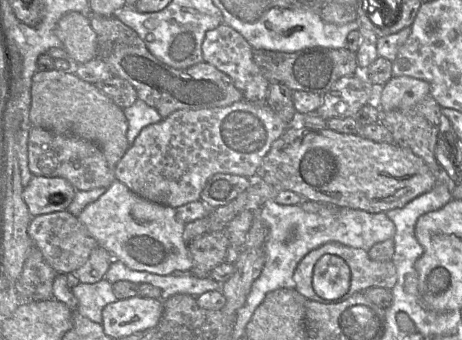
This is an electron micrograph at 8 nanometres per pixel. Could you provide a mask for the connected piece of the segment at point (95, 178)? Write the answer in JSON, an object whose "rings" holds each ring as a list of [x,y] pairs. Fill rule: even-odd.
{"rings":[[[31,126],[28,136],[28,166],[34,176],[61,177],[69,181],[77,191],[94,188],[108,188],[115,181],[115,169],[109,166],[101,148],[88,140],[75,135],[60,135],[49,130]]]}

